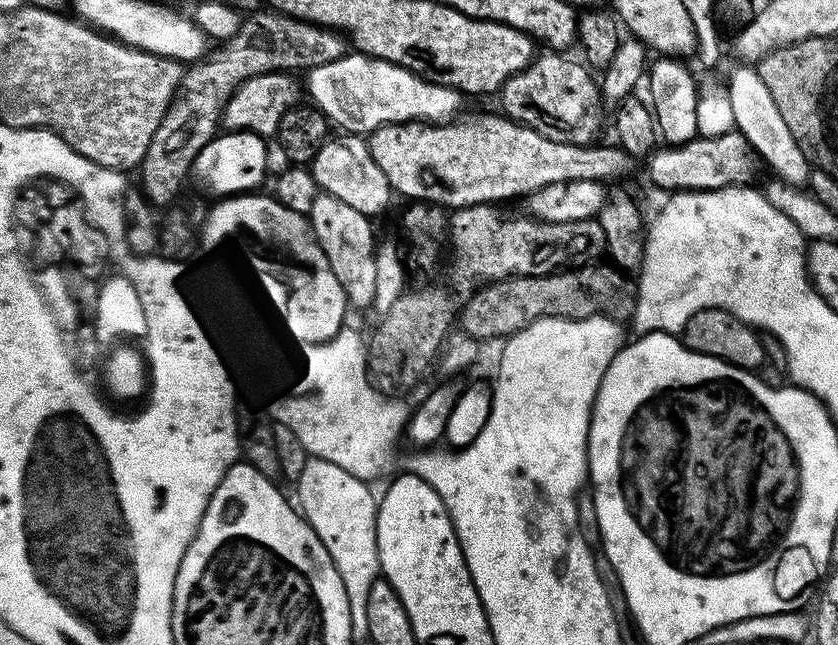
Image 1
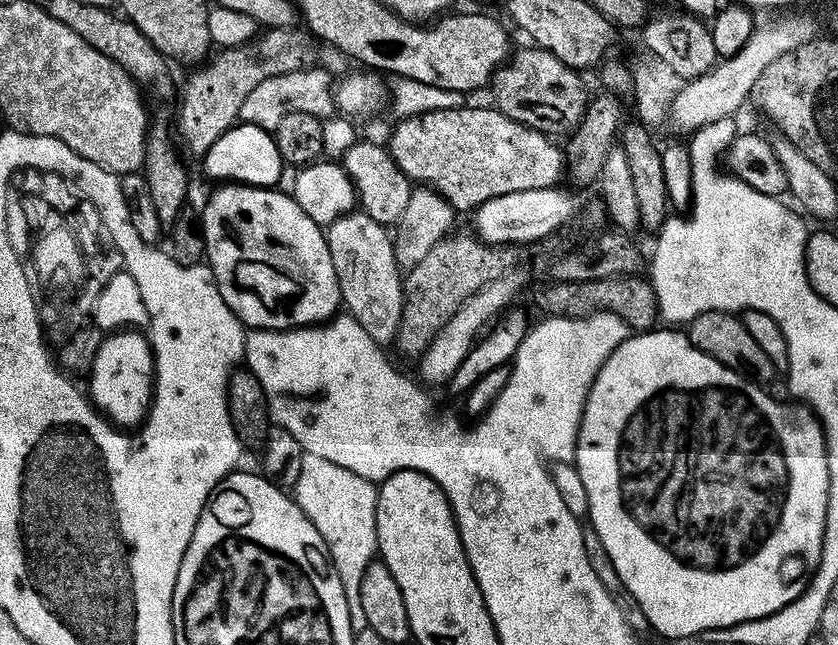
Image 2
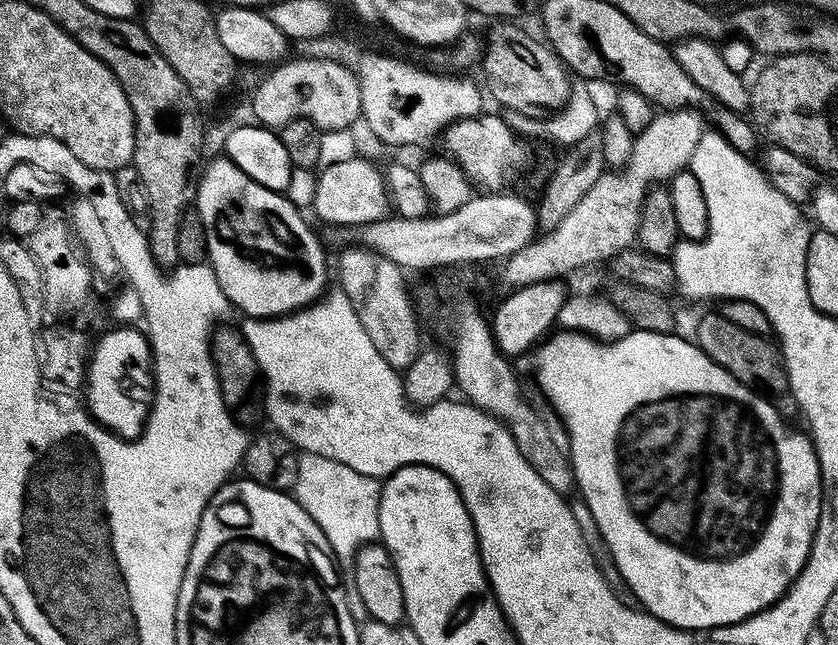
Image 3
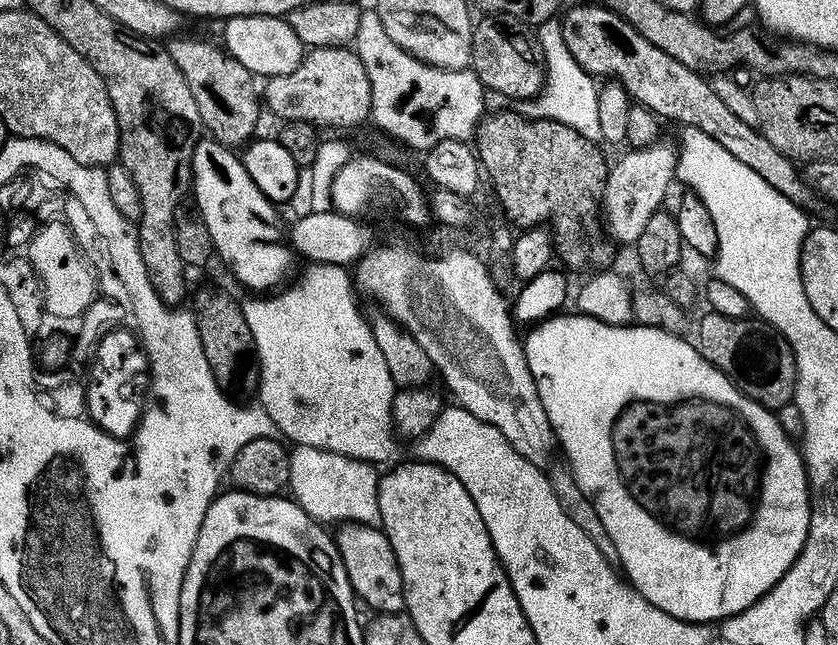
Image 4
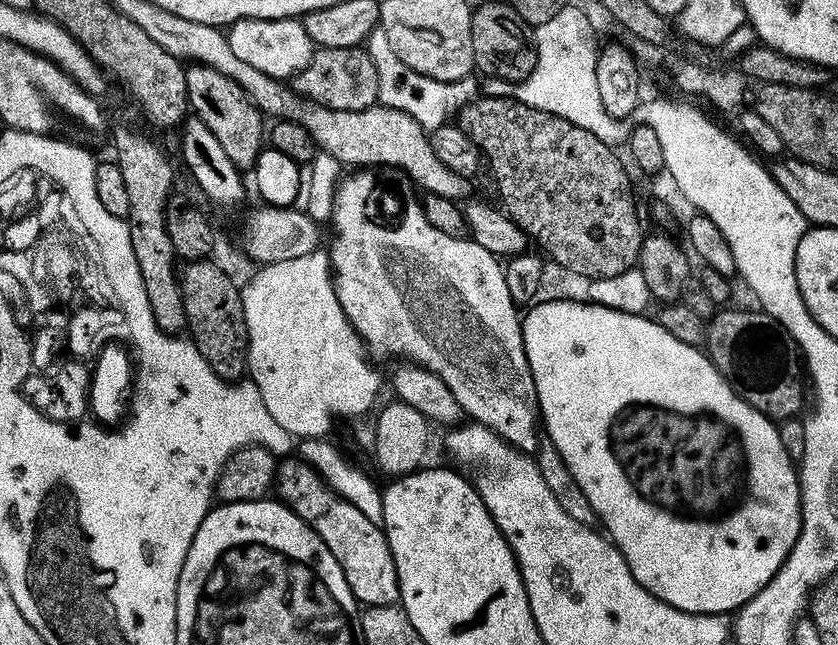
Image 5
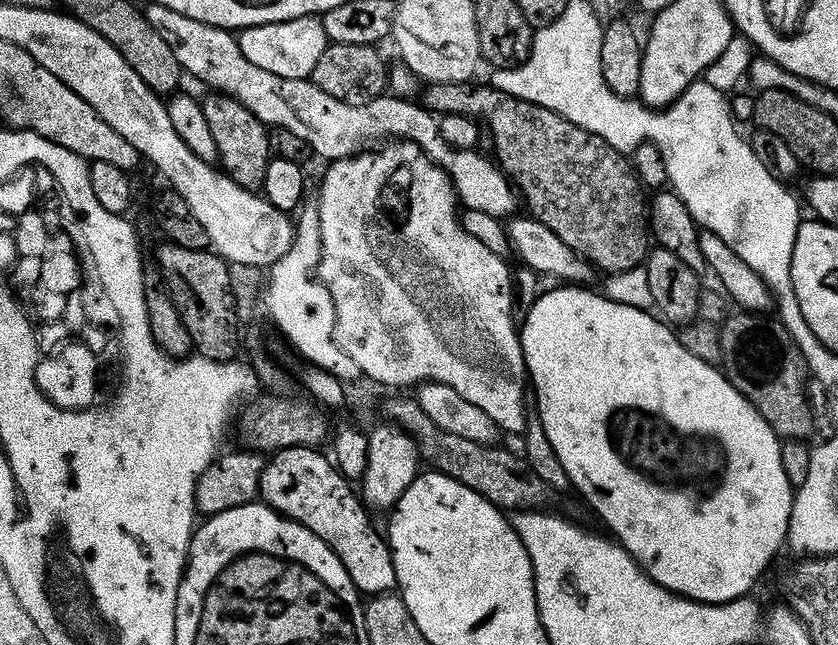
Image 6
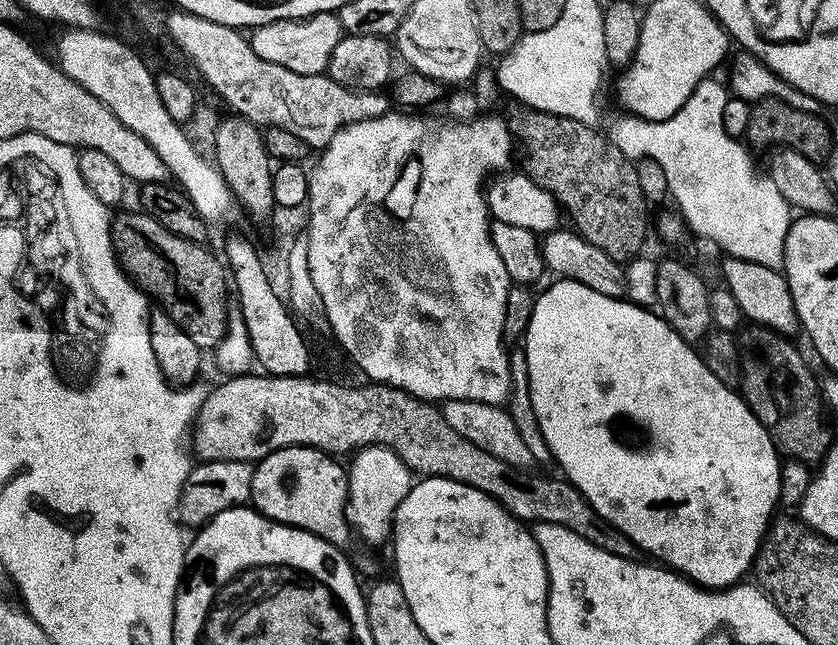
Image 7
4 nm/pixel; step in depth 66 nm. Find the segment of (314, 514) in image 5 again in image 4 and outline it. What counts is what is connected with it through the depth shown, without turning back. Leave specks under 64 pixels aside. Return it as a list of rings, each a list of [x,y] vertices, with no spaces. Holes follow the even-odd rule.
[[[344,522],[339,525],[340,533],[335,533],[336,549],[346,566],[352,594],[361,605],[364,604],[376,614],[404,612],[404,583],[398,558],[388,541],[388,535],[379,527],[364,523]]]

